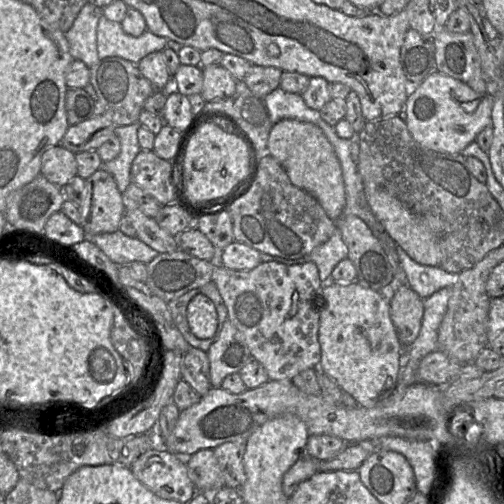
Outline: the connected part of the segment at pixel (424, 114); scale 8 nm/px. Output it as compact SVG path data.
M439 71L427 76L405 103L406 125L422 147L440 153L460 154L492 122L494 97L480 94L464 82Z

